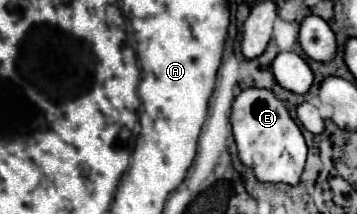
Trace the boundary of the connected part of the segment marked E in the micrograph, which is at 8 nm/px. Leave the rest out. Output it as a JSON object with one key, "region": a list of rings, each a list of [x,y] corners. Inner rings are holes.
{"region":[[[247,88],[233,102],[231,124],[239,148],[239,158],[245,166],[253,168],[257,180],[287,182],[291,186],[299,184],[299,176],[307,158],[307,144],[301,128],[297,128],[297,124],[293,122],[285,100],[281,100],[273,90],[267,88]],[[283,146],[289,146],[291,150],[285,150]]]}

